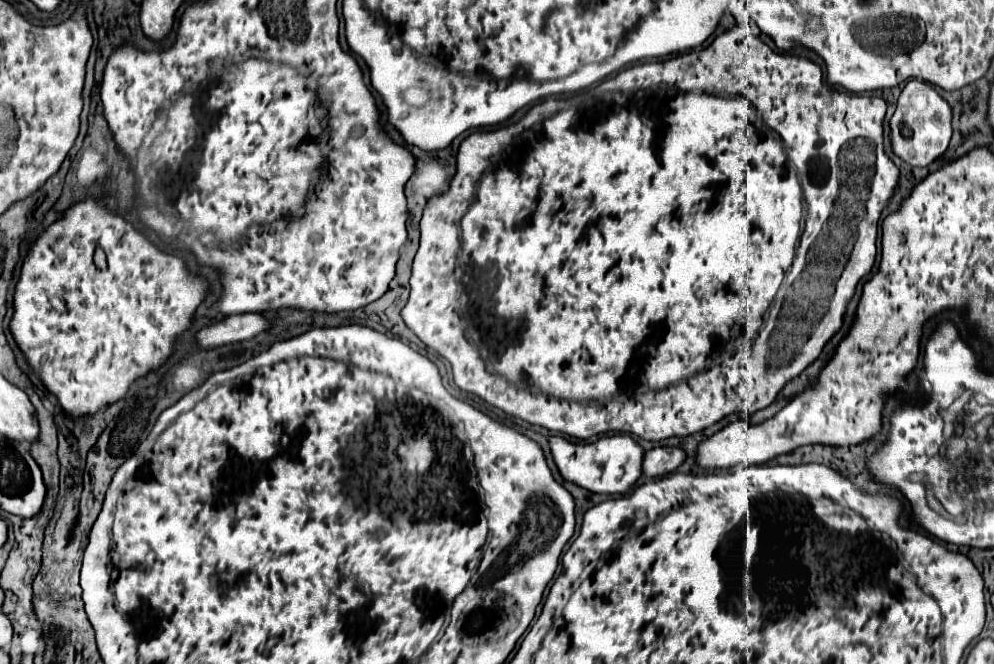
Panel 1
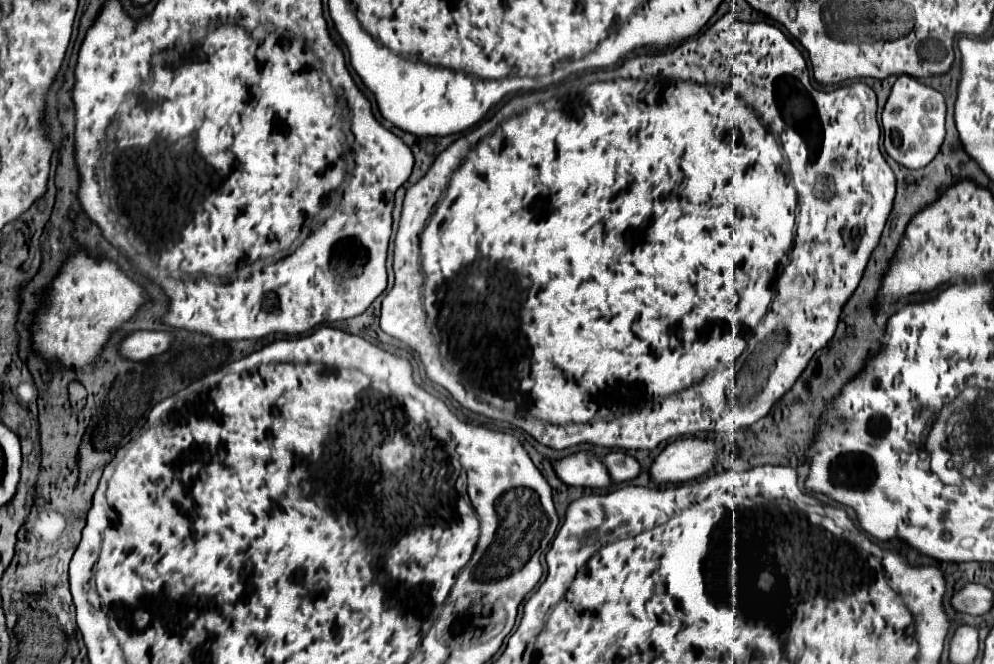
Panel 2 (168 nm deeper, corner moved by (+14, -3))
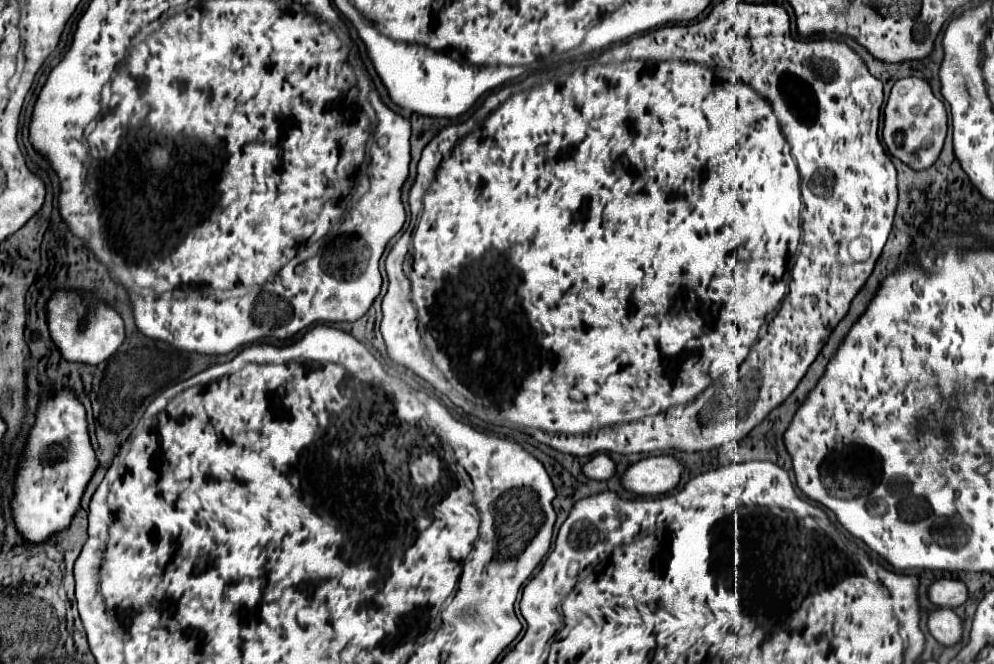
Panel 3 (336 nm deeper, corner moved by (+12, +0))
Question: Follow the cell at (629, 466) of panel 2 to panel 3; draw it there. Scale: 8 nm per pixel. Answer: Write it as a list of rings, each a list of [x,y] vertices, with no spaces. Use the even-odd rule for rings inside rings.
[[[595,454],[583,466],[583,472],[593,480],[609,480],[615,474],[615,462],[607,454]]]

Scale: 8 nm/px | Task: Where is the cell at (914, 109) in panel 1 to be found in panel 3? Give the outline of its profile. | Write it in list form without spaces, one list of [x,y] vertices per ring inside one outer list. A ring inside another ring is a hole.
[[[921,78],[897,80],[883,114],[885,114],[883,142],[889,154],[899,158],[913,170],[929,168],[937,160],[947,134],[947,112],[943,102],[935,98],[931,86]]]

